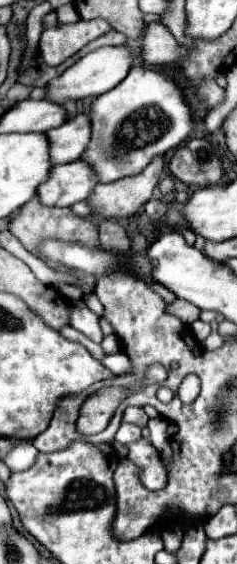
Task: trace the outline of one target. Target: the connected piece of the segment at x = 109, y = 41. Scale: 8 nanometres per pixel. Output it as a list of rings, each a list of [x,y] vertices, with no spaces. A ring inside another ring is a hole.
[[[109,30],[109,32],[103,34],[101,38],[89,42],[89,44],[85,46],[85,50],[87,50],[87,52],[93,52],[93,50],[103,48],[103,46],[123,46],[123,44],[125,44],[125,34],[119,34],[119,32],[115,32],[115,30]]]

